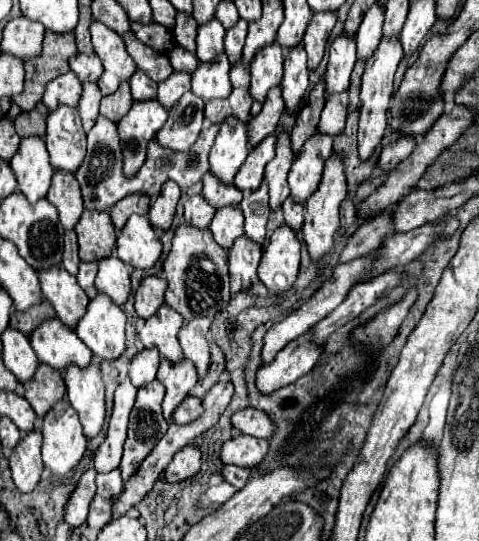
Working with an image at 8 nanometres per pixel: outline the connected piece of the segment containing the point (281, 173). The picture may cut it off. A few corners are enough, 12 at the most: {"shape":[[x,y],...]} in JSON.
{"shape":[[290,137],[276,141],[276,157],[266,165],[270,209],[290,197],[288,177],[294,153]]}

